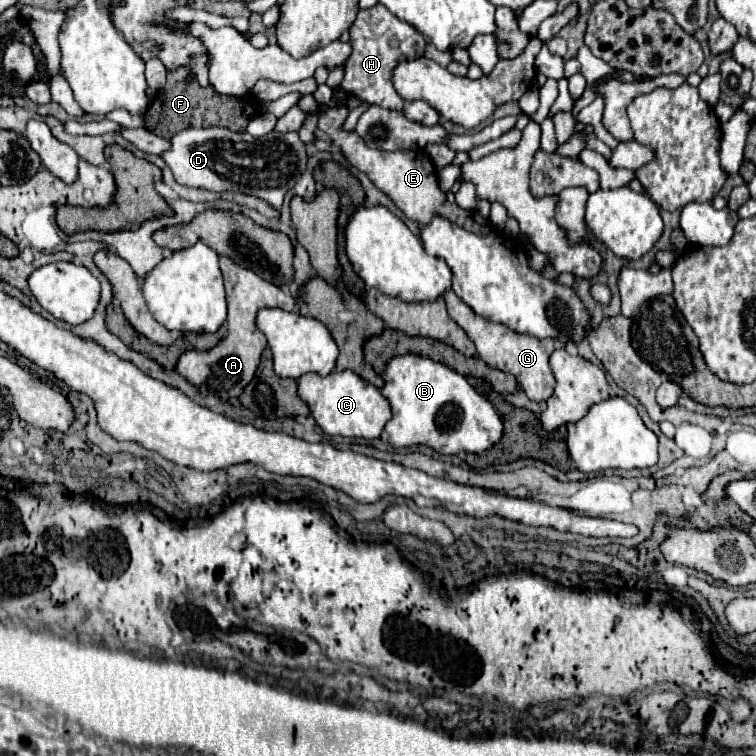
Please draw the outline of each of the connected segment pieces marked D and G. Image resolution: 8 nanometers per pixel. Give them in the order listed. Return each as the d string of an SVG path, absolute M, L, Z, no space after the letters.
M187 128L171 136L171 148L161 154L175 180L183 186L211 192L241 192L265 200L275 210L307 168L307 148L297 132L269 132L255 138L227 128Z
M449 290L445 294L445 302L447 302L447 312L449 316L467 332L469 340L475 344L479 358L489 364L491 368L497 368L501 372L513 374L519 382L519 386L525 390L527 398L533 402L545 402L551 398L551 392L555 388L555 378L553 372L549 368L549 356L555 350L555 342L551 338L547 340L539 340L533 336L525 336L525 334L517 334L513 330L509 330L503 324L493 324L485 318L479 318L469 306L465 306L457 294L453 290Z

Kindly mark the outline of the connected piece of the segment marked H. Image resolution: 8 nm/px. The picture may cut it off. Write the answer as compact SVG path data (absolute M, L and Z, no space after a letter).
M383 4L361 10L349 28L349 36L351 56L347 58L339 90L387 110L401 110L403 98L393 86L393 70L401 60L415 60L425 54L425 36L417 32L411 24L401 22L397 16L393 16Z

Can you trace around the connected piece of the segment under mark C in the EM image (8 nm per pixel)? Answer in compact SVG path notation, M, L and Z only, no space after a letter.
M351 370L331 372L325 378L313 372L303 374L299 378L299 398L307 402L317 426L329 436L373 440L381 436L385 424L391 418L391 406L381 390Z

